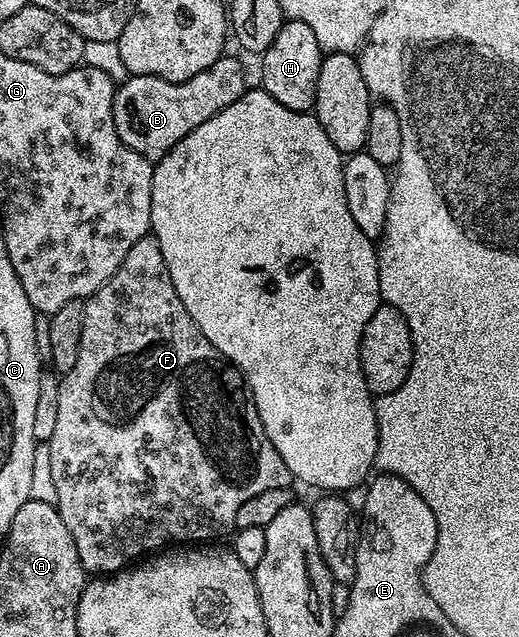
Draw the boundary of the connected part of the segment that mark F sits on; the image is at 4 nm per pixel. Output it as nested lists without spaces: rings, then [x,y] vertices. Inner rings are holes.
[[[149,236],[138,240],[138,244],[134,244],[130,248],[130,252],[126,252],[126,260],[122,260],[118,272],[114,272],[114,276],[110,276],[110,280],[106,280],[106,284],[102,284],[102,288],[98,288],[98,292],[94,292],[88,298],[83,299],[83,303],[82,344],[78,344],[78,360],[75,362],[74,368],[70,368],[70,372],[59,379],[58,420],[55,421],[54,434],[50,436],[46,445],[50,452],[50,473],[54,479],[54,492],[56,493],[55,508],[62,516],[62,521],[65,522],[66,528],[70,528],[70,536],[74,536],[74,544],[78,548],[78,556],[82,560],[82,568],[89,575],[107,576],[109,574],[115,574],[117,570],[123,570],[125,566],[135,563],[137,560],[143,559],[153,552],[163,551],[173,544],[207,543],[204,542],[207,538],[216,538],[223,530],[229,529],[228,531],[231,531],[235,527],[238,508],[242,508],[242,503],[245,500],[250,500],[250,496],[258,496],[258,492],[267,492],[270,488],[291,487],[293,485],[294,479],[290,468],[286,468],[282,456],[278,456],[274,444],[270,444],[270,440],[262,428],[262,420],[258,416],[258,408],[252,403],[252,395],[245,383],[244,375],[241,374],[238,367],[233,366],[227,358],[220,355],[214,348],[214,344],[210,344],[210,340],[206,340],[206,336],[202,336],[198,324],[194,324],[190,312],[186,312],[186,304],[182,304],[178,292],[174,292],[174,284],[170,280],[170,272],[166,268],[166,260],[162,260],[162,248],[158,248],[155,238]]]

